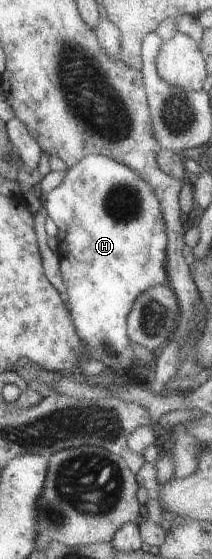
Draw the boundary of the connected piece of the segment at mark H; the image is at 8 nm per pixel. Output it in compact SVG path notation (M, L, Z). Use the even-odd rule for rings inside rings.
M89 155L79 164L66 170L63 182L43 195L48 217L55 222L59 236L60 271L67 288L69 310L77 336L83 340L91 360L105 364L107 369L124 372L139 366L127 334L127 317L139 294L151 286L169 287L167 276L167 235L161 204L155 190L141 180L133 170L105 155Z

